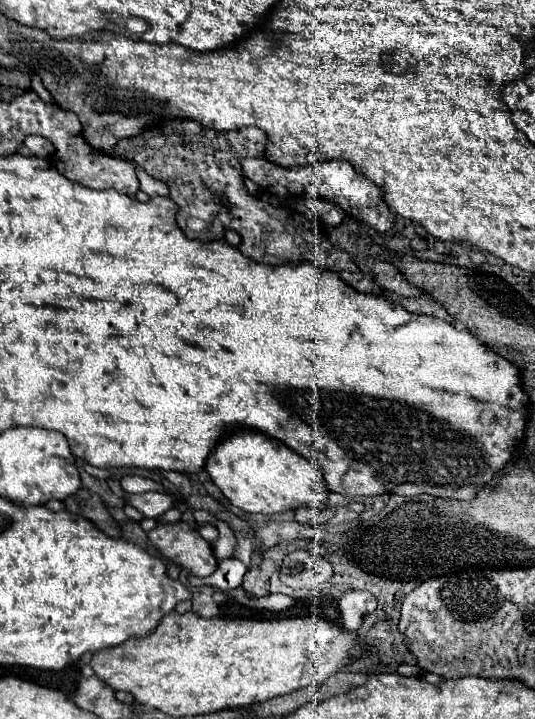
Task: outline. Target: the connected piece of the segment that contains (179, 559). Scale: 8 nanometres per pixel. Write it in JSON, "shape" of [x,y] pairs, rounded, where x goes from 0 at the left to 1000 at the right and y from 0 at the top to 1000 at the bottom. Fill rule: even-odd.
{"shape":[[[342,725],[323,730],[293,730],[275,741],[275,747],[312,777],[338,786],[364,803],[387,803],[406,791],[394,755],[387,755],[368,736]]]}

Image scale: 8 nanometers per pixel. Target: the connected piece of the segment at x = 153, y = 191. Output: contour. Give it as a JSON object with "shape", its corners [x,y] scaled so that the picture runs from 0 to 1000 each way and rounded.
{"shape":[[[256,235],[256,246],[264,252],[264,263],[279,271],[279,274],[290,274],[290,271],[316,271],[316,260],[308,260],[308,255],[293,252],[293,249],[282,249],[275,241],[267,241],[264,235]]]}

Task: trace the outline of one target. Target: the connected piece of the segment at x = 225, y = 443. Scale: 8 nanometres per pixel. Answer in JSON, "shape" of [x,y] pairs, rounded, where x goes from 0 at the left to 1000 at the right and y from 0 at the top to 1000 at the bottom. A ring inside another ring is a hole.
{"shape":[[[443,597],[424,602],[406,616],[383,655],[428,700],[458,713],[525,716],[559,705],[600,705],[615,691],[607,663],[589,644],[480,599]]]}

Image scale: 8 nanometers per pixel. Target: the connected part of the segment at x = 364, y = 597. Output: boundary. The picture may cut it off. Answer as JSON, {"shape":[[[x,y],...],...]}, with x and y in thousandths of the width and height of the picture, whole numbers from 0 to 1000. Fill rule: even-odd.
{"shape":[[[649,822],[634,833],[637,866],[652,880],[667,880],[679,861],[705,847],[705,833],[690,822]]]}

